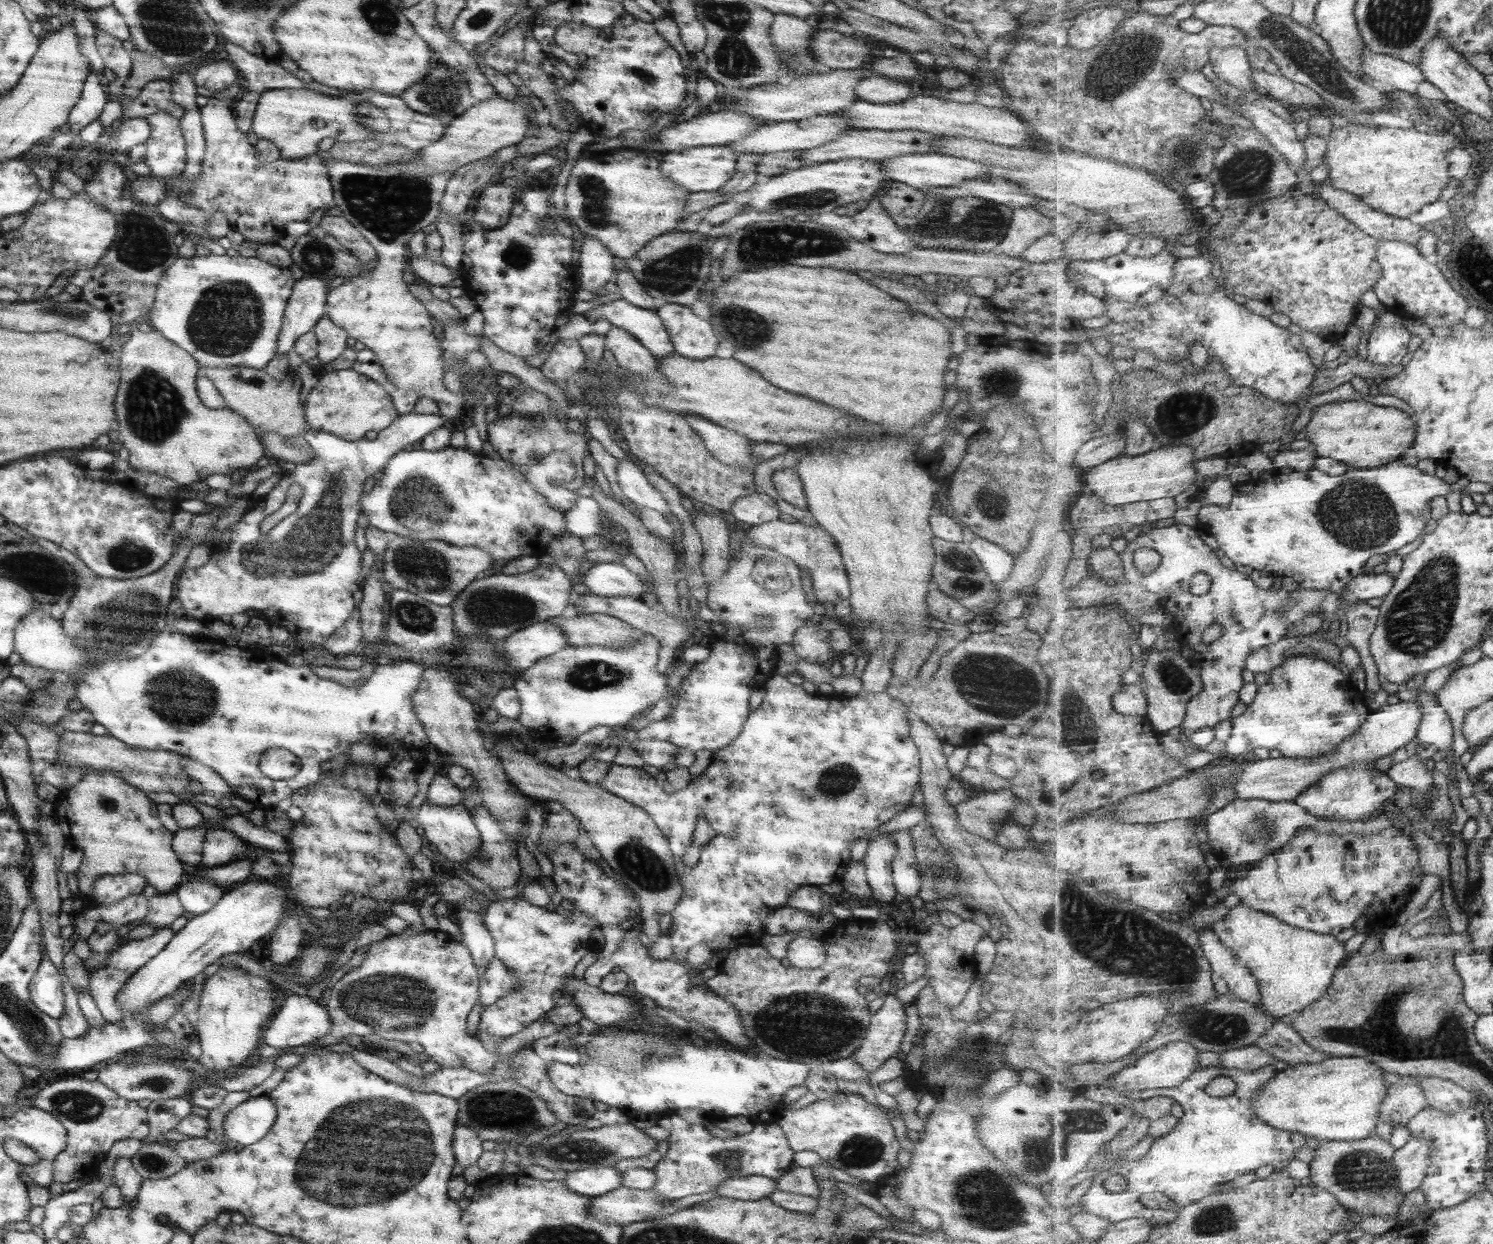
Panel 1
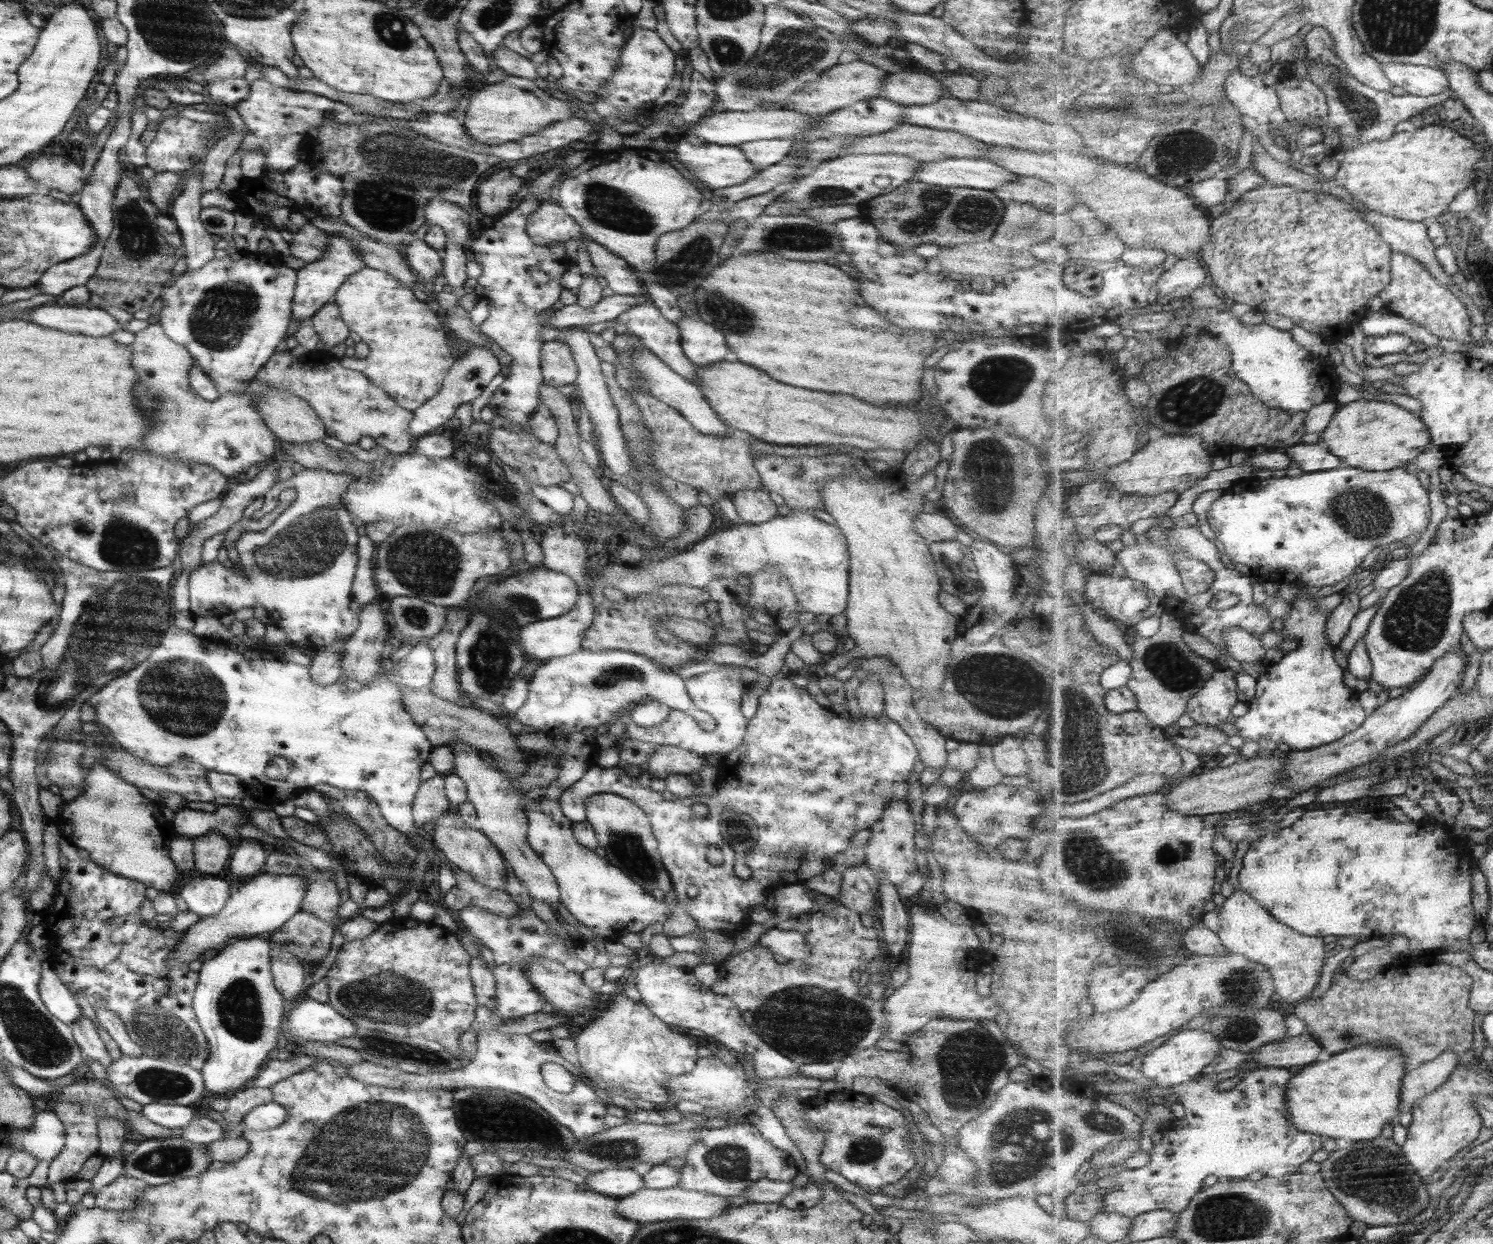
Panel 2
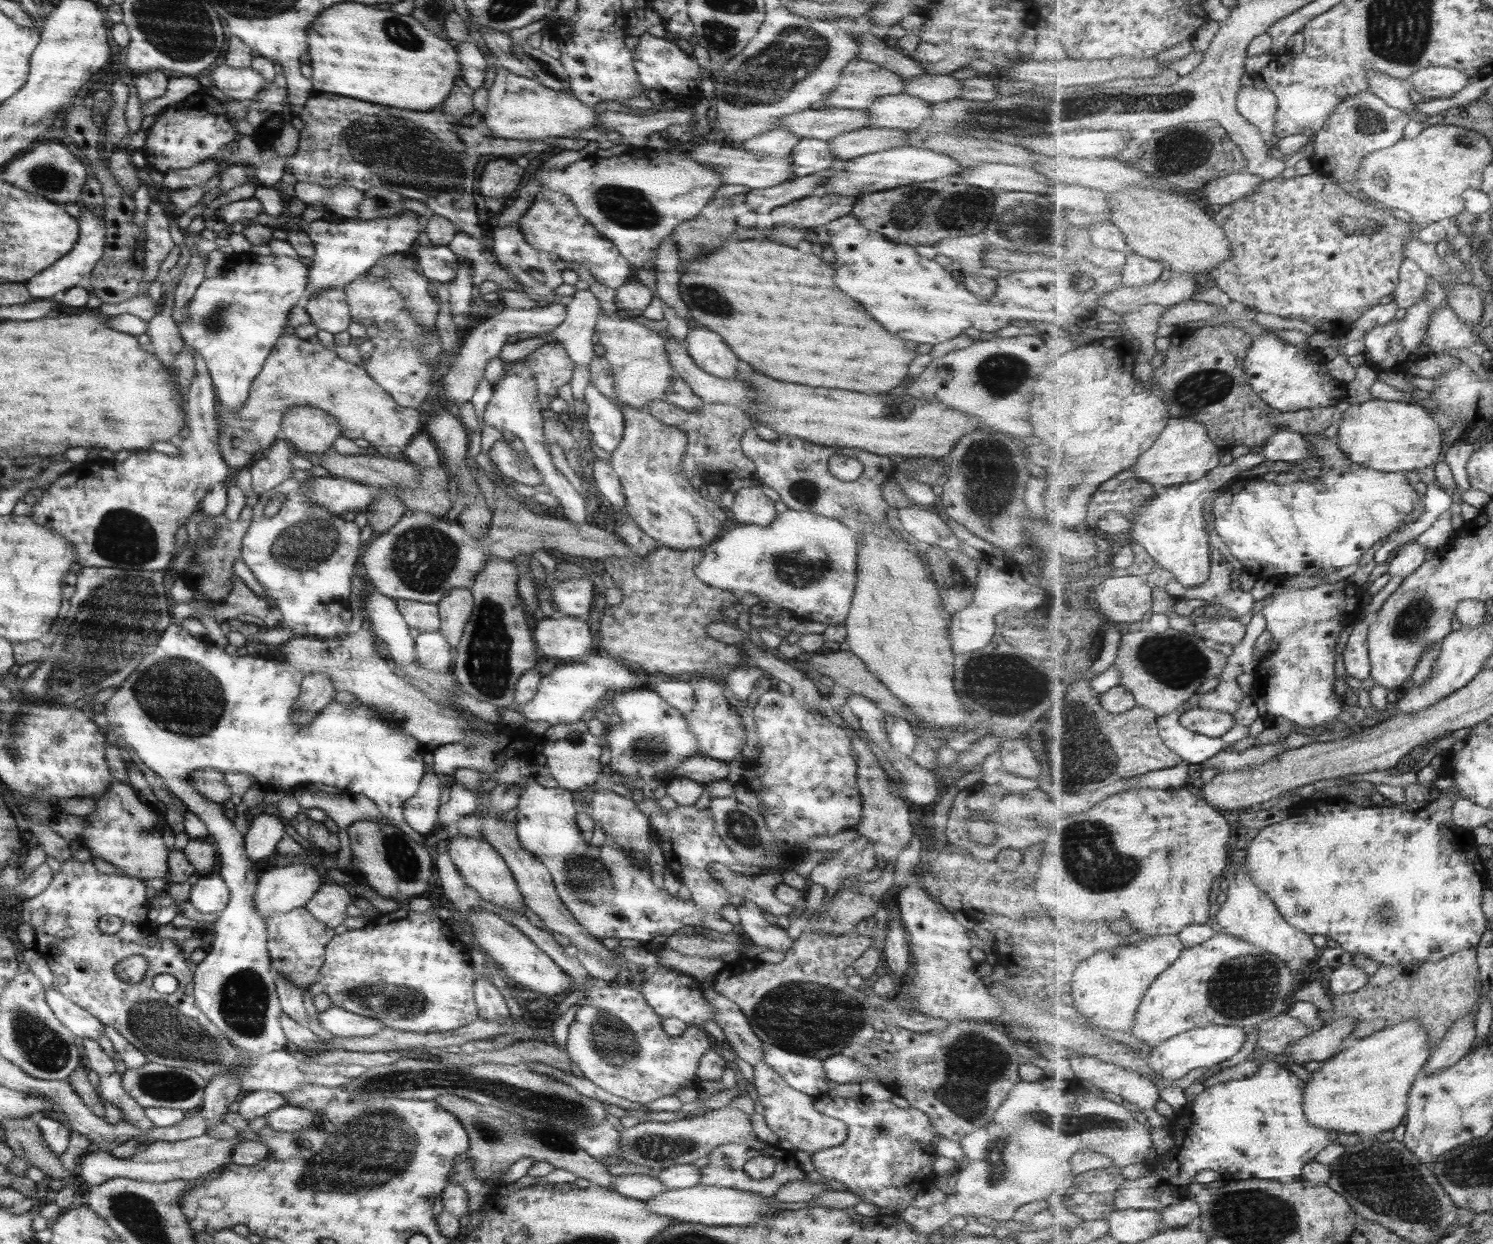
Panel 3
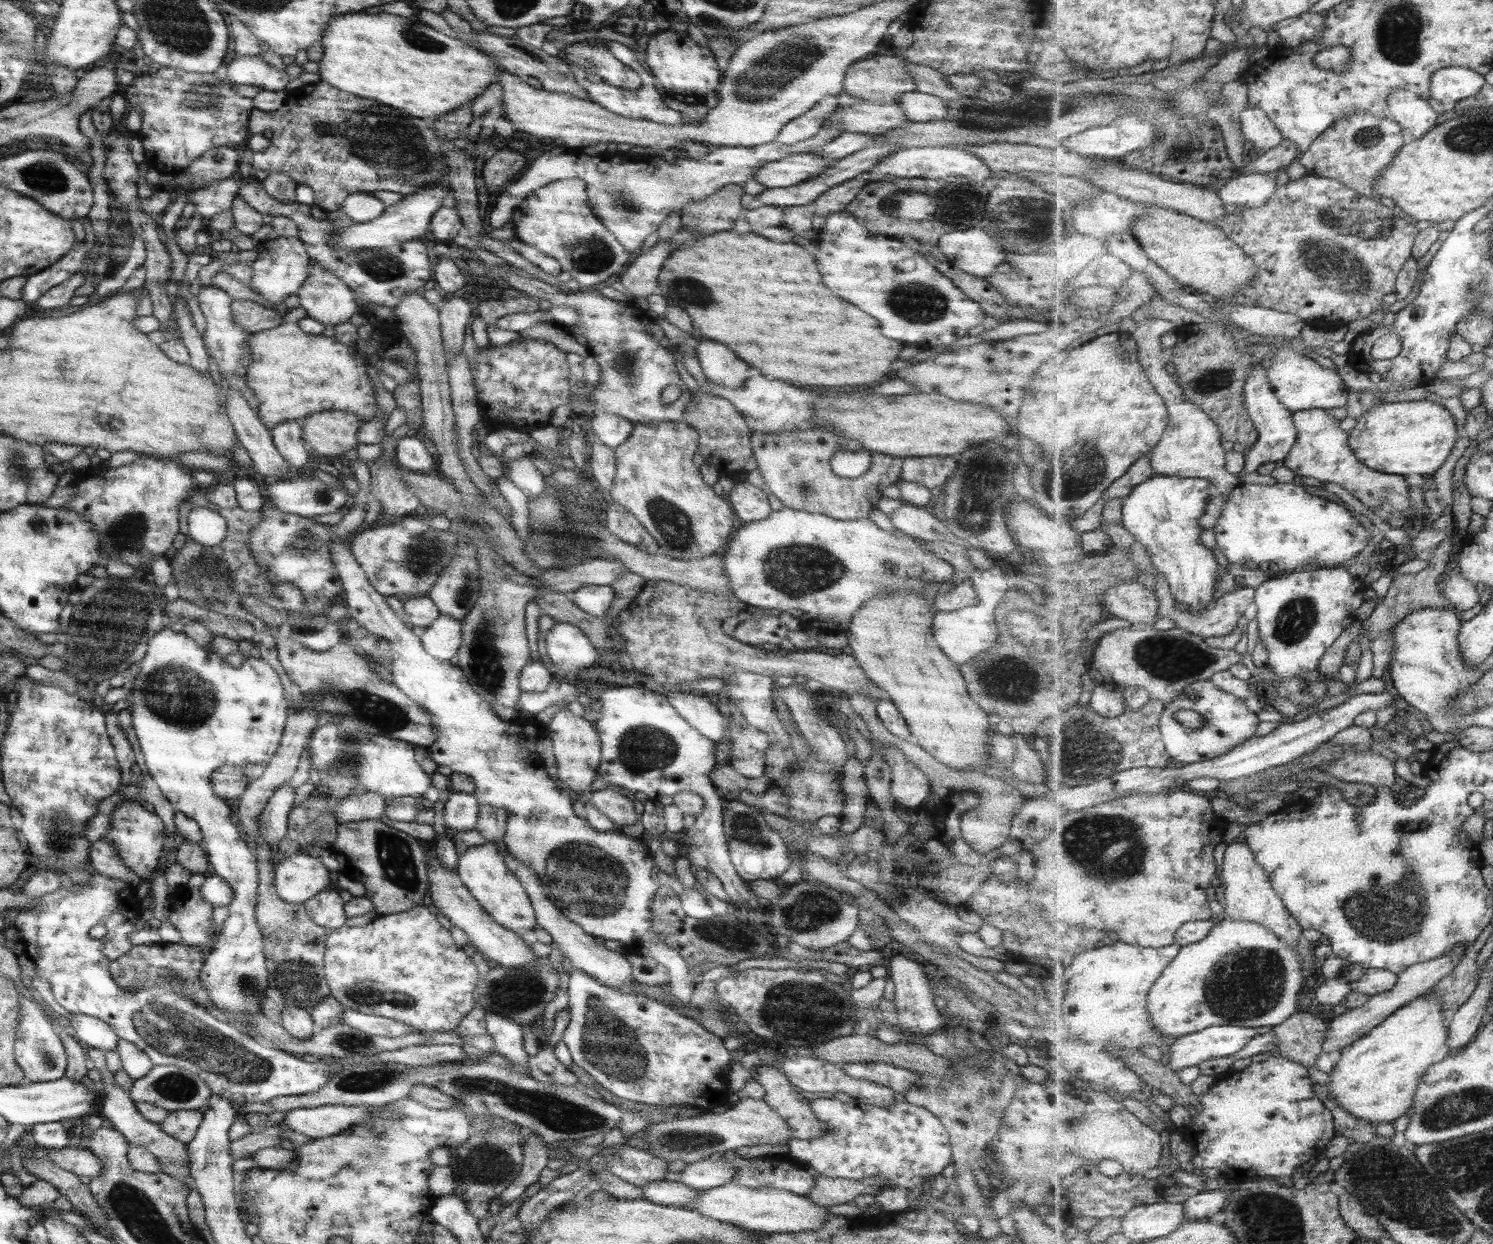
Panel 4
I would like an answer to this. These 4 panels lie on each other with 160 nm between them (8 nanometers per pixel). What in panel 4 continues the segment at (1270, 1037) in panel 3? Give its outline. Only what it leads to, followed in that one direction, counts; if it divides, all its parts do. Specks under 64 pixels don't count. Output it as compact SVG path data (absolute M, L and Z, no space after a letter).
M1301 1008L1283 1024L1272 1028L1278 1042L1276 1053L1306 1067L1314 1065L1324 1051L1327 1023L1326 1016L1313 1016Z

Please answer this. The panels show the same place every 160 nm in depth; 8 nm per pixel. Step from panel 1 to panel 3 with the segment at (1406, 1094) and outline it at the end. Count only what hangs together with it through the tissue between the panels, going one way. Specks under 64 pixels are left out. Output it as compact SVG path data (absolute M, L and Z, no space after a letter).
M1470 1012L1448 1030L1437 1048L1432 1051L1424 1073L1439 1072L1455 1066L1475 1048L1477 1035L1476 1015L1473 1016L1473 1012Z

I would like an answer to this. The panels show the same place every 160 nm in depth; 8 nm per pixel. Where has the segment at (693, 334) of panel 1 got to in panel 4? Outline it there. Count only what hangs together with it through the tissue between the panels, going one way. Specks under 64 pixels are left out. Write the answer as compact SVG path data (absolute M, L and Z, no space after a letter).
M703 339L697 343L696 360L708 382L735 390L746 381L749 366L741 362L729 348Z

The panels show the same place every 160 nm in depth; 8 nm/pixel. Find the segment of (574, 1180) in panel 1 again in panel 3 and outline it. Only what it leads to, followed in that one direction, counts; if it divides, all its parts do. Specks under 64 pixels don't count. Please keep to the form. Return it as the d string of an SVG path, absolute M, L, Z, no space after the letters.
M645 1174L611 1175L611 1190L633 1200L653 1198L668 1189L657 1179Z

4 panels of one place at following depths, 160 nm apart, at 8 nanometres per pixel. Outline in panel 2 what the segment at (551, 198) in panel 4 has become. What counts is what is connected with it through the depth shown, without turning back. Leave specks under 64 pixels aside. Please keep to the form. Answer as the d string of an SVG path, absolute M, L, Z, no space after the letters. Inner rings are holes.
M541 199L537 210L529 214L525 231L532 242L540 246L577 240L582 233L581 228L551 199ZM585 239L584 244L602 285L606 285L616 295L645 295L638 273L629 264L589 239Z

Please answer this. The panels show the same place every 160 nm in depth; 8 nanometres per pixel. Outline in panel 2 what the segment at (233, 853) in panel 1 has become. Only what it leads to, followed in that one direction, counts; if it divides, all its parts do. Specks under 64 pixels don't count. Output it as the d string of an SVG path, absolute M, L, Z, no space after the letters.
M217 833L191 838L194 870L204 876L216 876L230 857L229 839Z

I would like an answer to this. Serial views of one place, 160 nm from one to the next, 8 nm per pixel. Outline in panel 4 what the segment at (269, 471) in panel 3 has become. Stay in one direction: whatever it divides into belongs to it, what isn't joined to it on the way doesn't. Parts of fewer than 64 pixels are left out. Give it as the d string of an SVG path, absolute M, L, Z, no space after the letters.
M296 419L281 421L271 428L271 440L282 459L293 470L307 469L310 455L306 442L302 439L302 424Z

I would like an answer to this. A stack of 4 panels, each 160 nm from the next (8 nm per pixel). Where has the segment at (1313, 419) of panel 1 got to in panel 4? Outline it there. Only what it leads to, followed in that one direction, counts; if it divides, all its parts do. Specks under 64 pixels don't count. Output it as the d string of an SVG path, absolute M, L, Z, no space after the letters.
M1437 400L1382 403L1364 409L1358 417L1357 428L1350 432L1349 444L1357 458L1378 472L1407 477L1417 474L1433 477L1449 460L1457 444L1457 421Z

